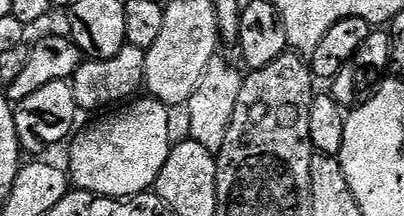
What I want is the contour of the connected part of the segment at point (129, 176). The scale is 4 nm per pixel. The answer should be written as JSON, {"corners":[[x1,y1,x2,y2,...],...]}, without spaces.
{"corners":[[144,95,107,115,101,116,104,118,94,122,85,133,77,132,71,138,72,150,68,153,68,163,66,163,71,184,77,190,94,193,98,197,127,199,137,197,139,193,149,192,155,186,158,171,162,171,174,144,172,121,168,118,168,113,170,113,169,106,157,101,155,97]]}

